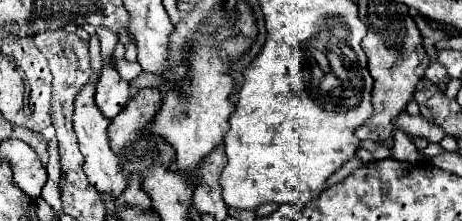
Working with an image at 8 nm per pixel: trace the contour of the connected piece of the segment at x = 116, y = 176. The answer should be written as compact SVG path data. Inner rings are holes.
M96 34L91 35L89 45L90 59L92 59L92 77L90 77L90 83L76 95L76 101L74 101L74 107L76 107L74 109L74 131L76 131L78 143L80 143L80 151L84 155L84 173L88 177L90 185L94 185L100 193L106 191L112 197L118 197L126 187L126 175L120 169L120 159L110 149L110 139L108 139L108 131L106 131L106 127L110 125L110 119L106 119L94 103L94 85L96 85L96 81L100 77L100 69L102 69L100 43L98 43Z

